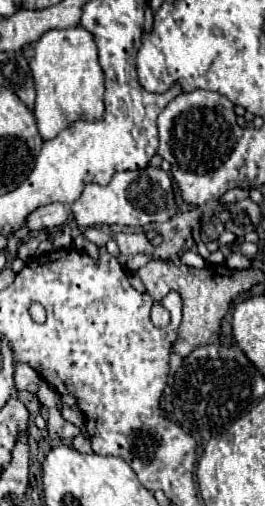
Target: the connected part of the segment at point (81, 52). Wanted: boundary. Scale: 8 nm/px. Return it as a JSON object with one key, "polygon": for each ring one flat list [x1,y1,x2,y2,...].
{"polygon":[[81,25,71,29,51,29,33,47,35,55,29,61,35,85,35,119,43,141,55,139,69,123,77,119,101,119,103,117,103,93,105,75,99,65,97,45,93,35]]}

